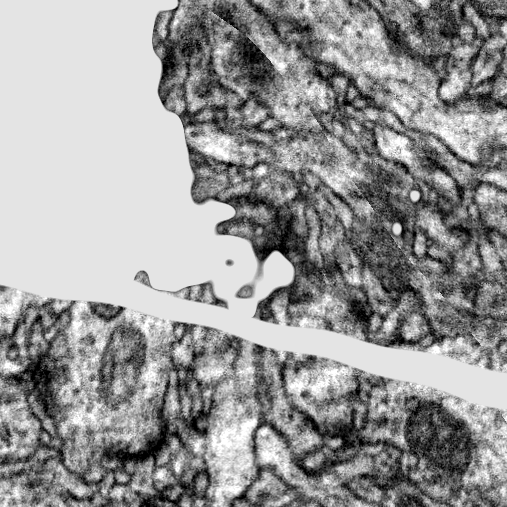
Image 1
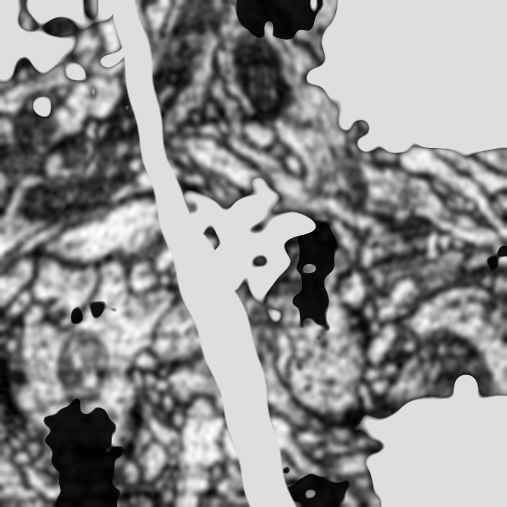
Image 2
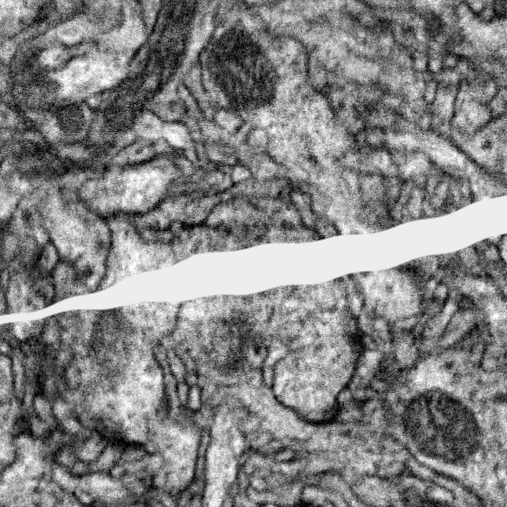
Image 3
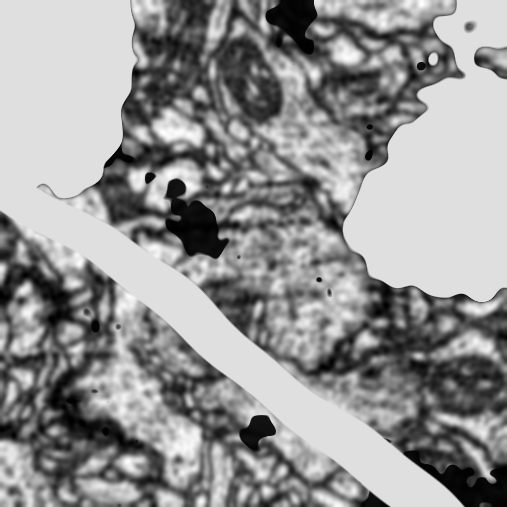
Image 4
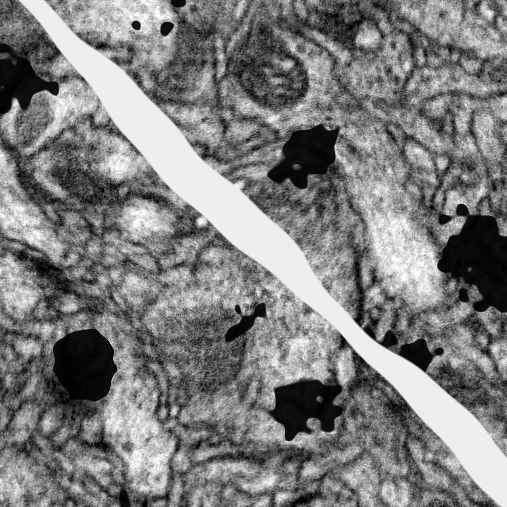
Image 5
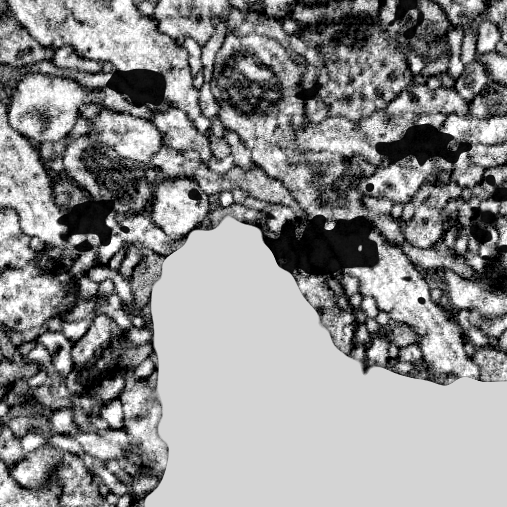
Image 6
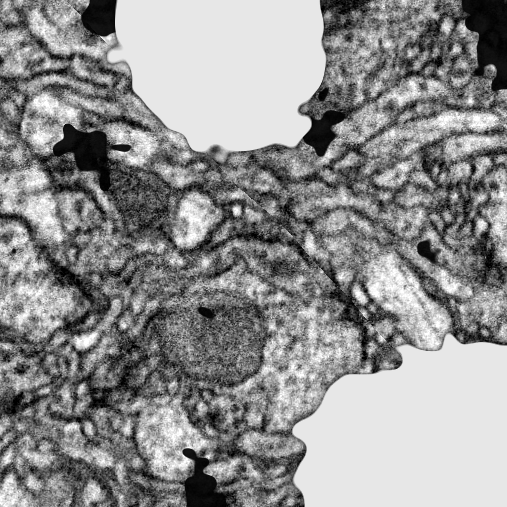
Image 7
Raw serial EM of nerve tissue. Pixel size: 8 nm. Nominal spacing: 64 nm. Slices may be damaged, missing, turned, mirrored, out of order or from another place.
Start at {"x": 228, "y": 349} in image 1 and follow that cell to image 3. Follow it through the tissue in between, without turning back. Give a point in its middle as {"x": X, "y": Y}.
{"x": 363, "y": 449}

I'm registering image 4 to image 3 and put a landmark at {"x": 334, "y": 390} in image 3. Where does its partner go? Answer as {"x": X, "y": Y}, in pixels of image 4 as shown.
{"x": 338, "y": 336}

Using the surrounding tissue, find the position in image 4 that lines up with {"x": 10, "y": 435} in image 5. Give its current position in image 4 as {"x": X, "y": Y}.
{"x": 18, "y": 440}

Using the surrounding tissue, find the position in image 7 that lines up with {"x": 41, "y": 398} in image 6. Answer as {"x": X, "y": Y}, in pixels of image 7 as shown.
{"x": 51, "y": 409}

